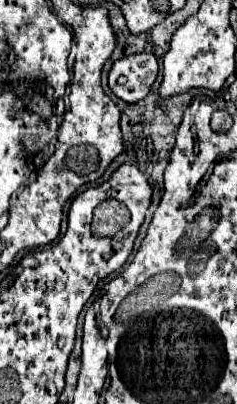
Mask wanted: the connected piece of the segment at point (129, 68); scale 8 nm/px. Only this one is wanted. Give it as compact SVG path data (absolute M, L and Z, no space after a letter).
M131 54L119 58L109 72L109 88L125 102L143 100L157 78L157 58L153 54Z

